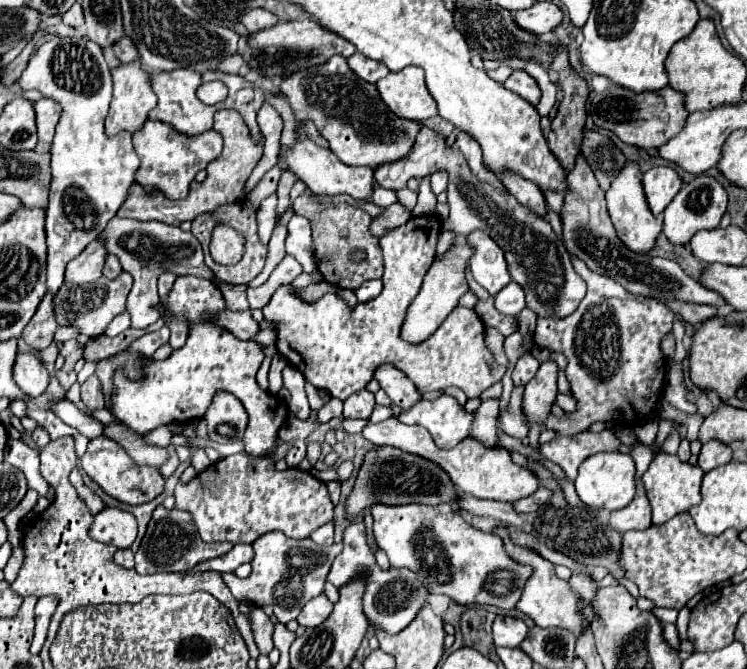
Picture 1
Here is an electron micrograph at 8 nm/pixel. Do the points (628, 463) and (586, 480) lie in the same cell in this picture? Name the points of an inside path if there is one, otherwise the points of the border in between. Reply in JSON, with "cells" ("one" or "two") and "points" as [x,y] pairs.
{"cells":"one","points":[[607,476]]}

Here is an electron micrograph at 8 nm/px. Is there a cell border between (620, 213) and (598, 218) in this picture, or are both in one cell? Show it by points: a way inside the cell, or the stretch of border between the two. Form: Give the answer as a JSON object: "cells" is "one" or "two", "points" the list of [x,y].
{"cells":"two","points":[[606,192],[607,209],[609,217],[615,226],[617,237],[635,253],[647,254],[650,252]]}

